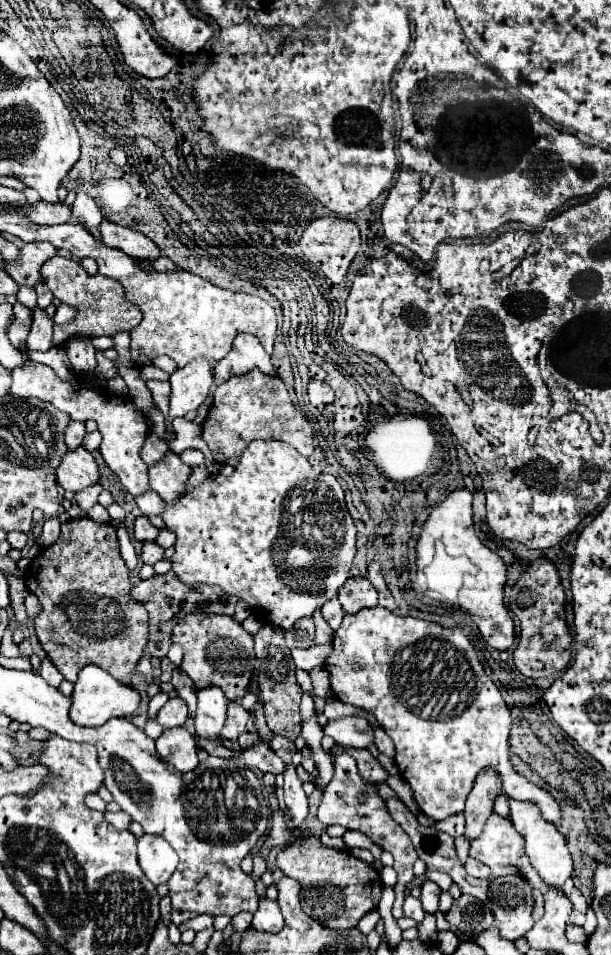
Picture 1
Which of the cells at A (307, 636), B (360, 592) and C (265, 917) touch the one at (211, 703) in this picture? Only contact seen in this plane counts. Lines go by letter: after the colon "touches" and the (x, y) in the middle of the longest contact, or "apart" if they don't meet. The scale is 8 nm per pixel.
A: apart
B: apart
C: apart

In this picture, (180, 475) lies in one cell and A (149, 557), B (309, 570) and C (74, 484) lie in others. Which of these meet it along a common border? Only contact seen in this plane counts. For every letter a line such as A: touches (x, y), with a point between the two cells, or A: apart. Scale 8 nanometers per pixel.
A: apart
B: touches (177, 499)
C: apart

